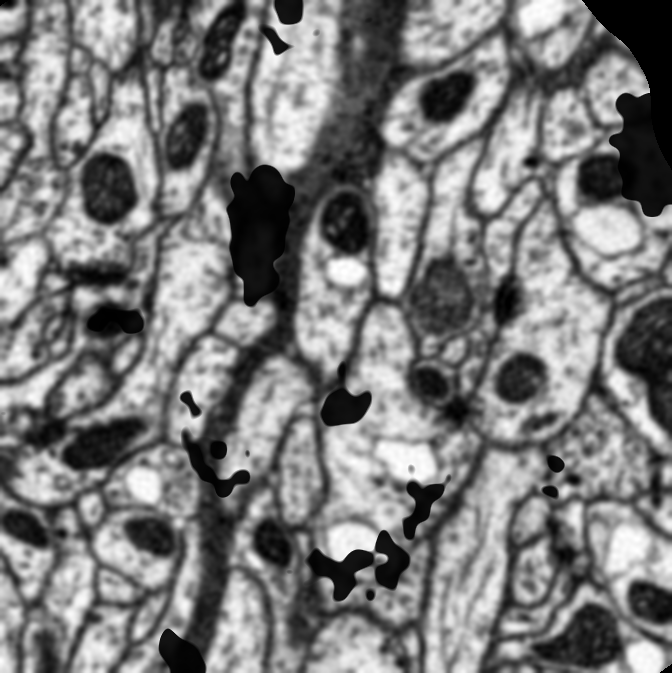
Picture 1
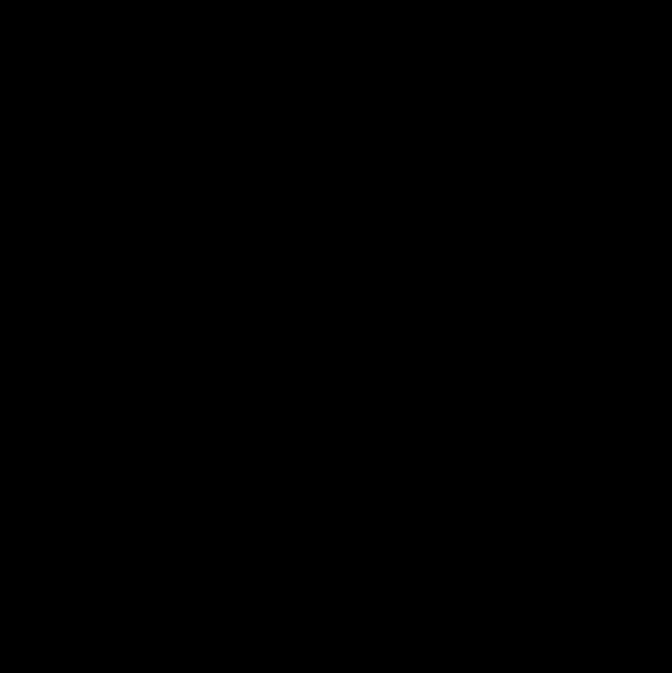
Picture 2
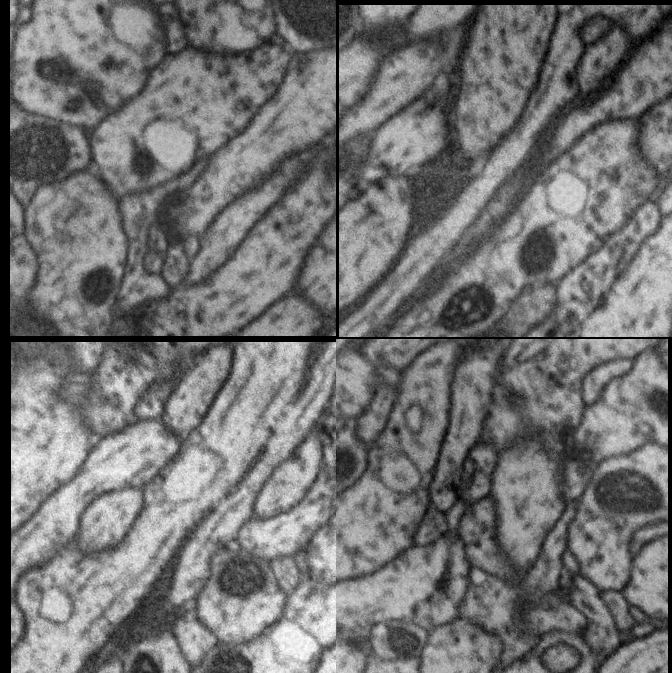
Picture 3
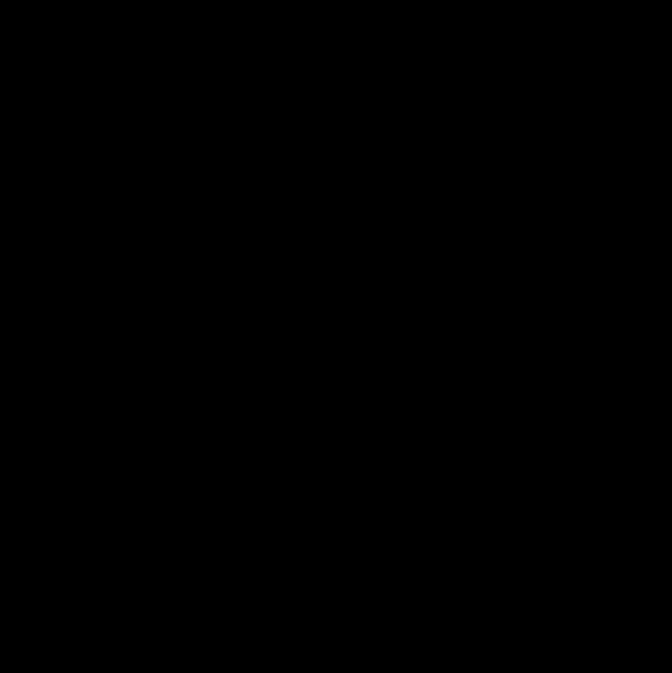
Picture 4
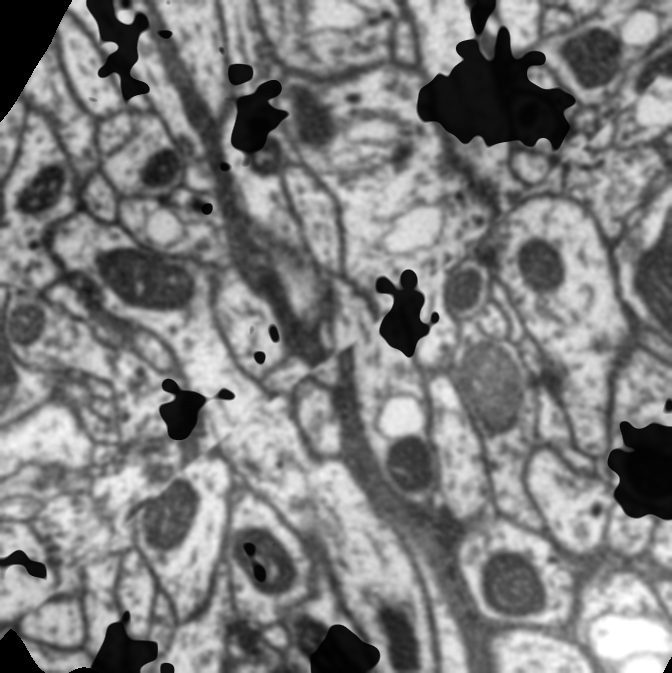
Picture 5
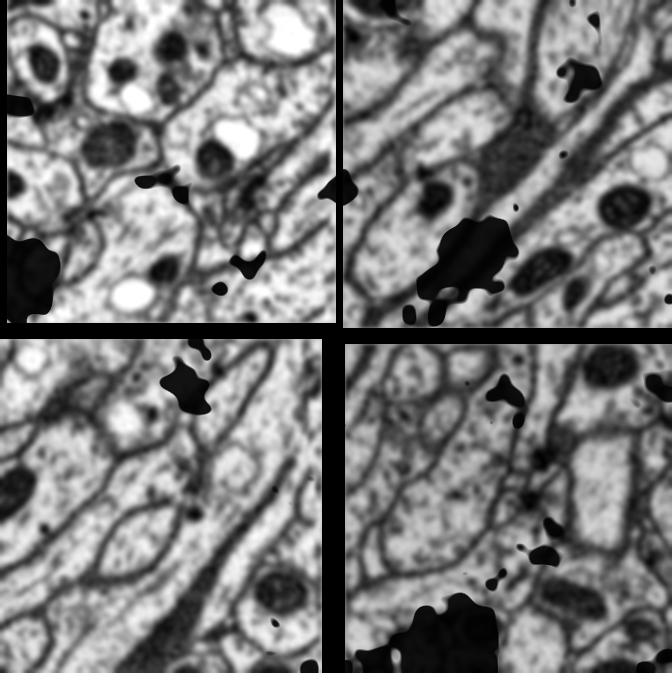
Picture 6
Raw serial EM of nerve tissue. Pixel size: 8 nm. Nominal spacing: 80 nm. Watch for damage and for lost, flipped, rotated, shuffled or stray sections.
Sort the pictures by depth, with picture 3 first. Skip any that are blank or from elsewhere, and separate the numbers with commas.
3, 6, 1, 5

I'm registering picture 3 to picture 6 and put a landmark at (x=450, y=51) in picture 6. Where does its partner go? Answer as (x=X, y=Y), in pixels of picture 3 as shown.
(x=381, y=75)

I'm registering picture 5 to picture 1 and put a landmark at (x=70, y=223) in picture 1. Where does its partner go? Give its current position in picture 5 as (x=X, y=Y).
(x=113, y=508)

